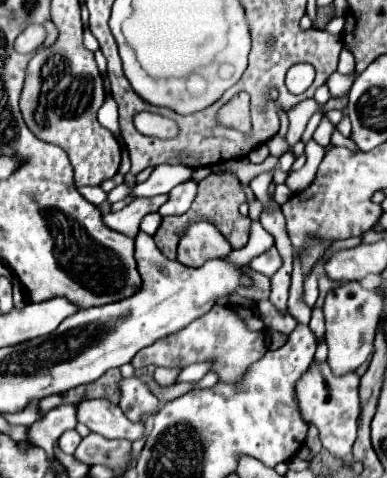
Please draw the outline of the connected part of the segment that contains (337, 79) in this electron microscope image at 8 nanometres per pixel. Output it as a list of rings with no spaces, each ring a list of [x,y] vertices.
[[[334,72],[330,78],[328,78],[328,88],[330,88],[330,94],[332,96],[344,96],[348,94],[350,86],[354,82],[354,74],[340,74],[340,72]]]

